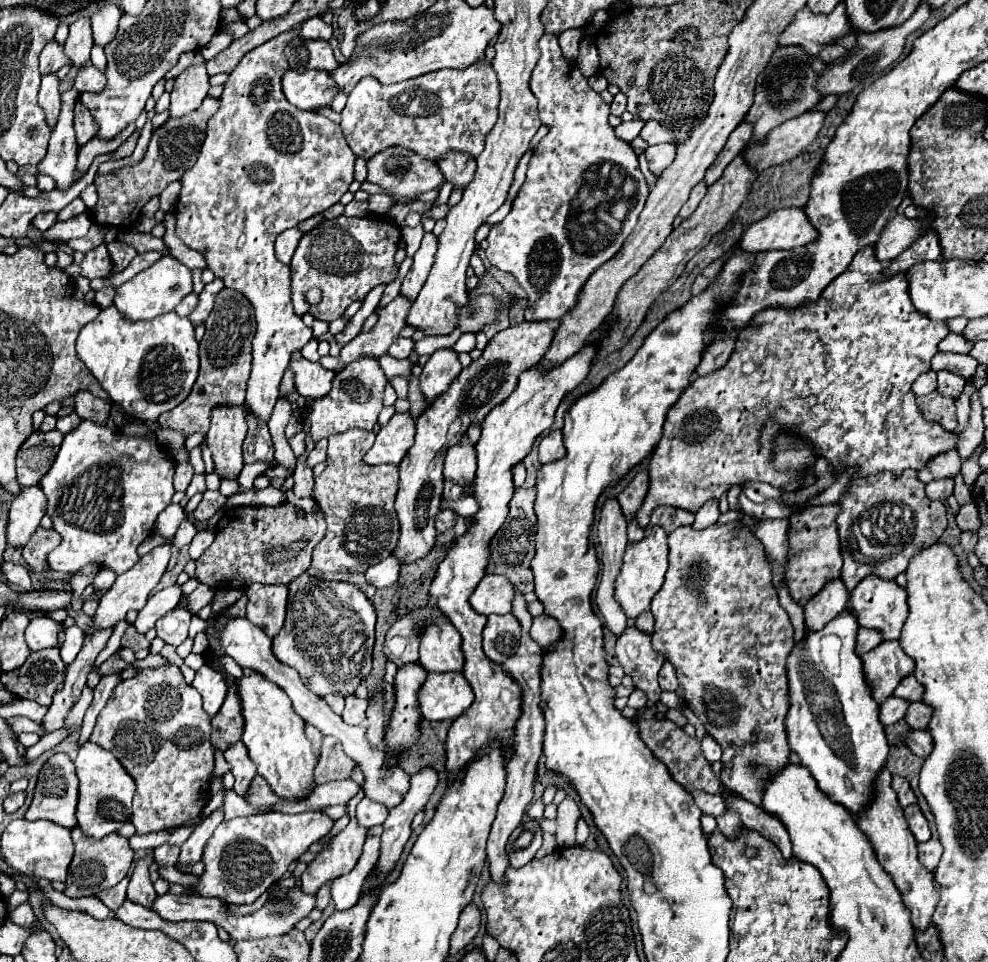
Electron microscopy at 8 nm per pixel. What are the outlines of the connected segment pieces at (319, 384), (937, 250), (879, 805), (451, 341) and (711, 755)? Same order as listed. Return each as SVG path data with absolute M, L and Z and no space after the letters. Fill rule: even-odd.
M299 351L293 353L291 367L295 371L295 389L299 395L321 399L331 391L331 381L335 377L335 371L329 371L319 363L307 361L305 357L301 357Z
M927 229L909 249L905 249L901 255L897 255L885 269L883 275L897 275L907 271L913 263L921 263L921 261L933 261L933 259L941 259L941 247L939 247L939 239L937 233Z
M883 769L881 775L877 777L875 801L857 819L857 825L867 835L867 839L871 841L881 867L893 877L893 883L901 891L903 903L911 911L913 927L923 931L925 927L929 927L931 915L933 915L933 911L935 911L935 907L939 903L939 887L937 887L937 881L935 881L933 873L927 871L917 859L917 841L915 841L913 833L909 831L909 825L907 825L907 821L903 817L903 809L901 809L901 805L897 801L897 795L891 789L891 773L889 773L889 769Z
M456 329L451 335L447 336L427 336L417 341L415 350L419 356L431 356L439 348L452 348L463 333Z
M705 735L705 739L701 741L701 747L703 747L703 755L707 757L709 763L721 759L721 747L719 747L719 743L717 743L713 737Z

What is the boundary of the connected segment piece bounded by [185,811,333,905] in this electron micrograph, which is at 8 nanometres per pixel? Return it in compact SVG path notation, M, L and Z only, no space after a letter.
M307 811L299 815L261 813L223 821L205 845L201 857L205 863L203 875L199 875L197 883L185 885L185 889L203 897L223 899L229 905L249 905L273 887L287 873L287 867L297 861L311 843L327 837L331 827L333 821L321 811Z

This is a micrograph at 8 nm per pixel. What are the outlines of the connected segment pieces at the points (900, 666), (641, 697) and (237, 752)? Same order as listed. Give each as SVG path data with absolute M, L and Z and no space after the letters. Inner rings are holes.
M883 641L869 653L861 655L861 659L871 695L879 705L893 693L901 679L915 669L915 661L901 649L899 641Z
M635 689L628 697L627 706L639 710L645 707L646 702L647 697L645 693L639 689Z
M239 741L233 747L229 747L229 751L225 751L225 759L231 765L231 773L235 775L235 787L233 791L241 797L247 795L249 785L253 781L253 777L257 775L257 767L255 763L249 759L247 755L247 747Z

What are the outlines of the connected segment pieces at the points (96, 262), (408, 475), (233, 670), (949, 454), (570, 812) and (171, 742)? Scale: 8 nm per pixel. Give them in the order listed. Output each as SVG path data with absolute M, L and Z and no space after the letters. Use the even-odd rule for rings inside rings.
M105 243L87 251L83 261L81 263L71 263L65 273L69 275L69 279L79 279L79 277L85 277L85 279L97 279L97 277L105 277L109 275L111 271L111 263L109 263L109 253L107 253L107 247Z
M523 321L521 325L511 325L509 329L499 331L489 341L483 355L477 361L473 361L469 367L465 367L461 371L461 375L453 381L453 387L449 387L449 391L445 395L441 395L441 399L435 399L433 405L429 409L425 409L423 415L417 419L415 443L407 451L407 457L403 457L403 461L399 465L399 493L397 493L397 499L395 499L395 511L397 511L399 523L401 523L401 537L399 537L395 555L403 563L411 563L411 561L417 561L417 559L425 557L435 543L435 535L437 535L435 515L441 509L439 503L441 503L441 493L443 493L443 457L445 457L445 451L453 443L457 443L457 439L461 439L461 435L467 431L467 427L471 423L481 425L481 419L485 419L485 415L495 405L499 405L505 397L511 395L513 387L517 387L519 375L541 361L541 357L549 349L549 339L553 337L553 327L557 327L557 323L559 321L553 321L553 323L525 323Z
M219 657L219 663L221 663L221 665L223 665L223 669L225 669L229 675L233 675L235 679L241 679L241 677L243 677L241 667L239 667L231 657Z
M951 449L951 451L945 451L943 455L933 457L933 459L927 463L927 467L923 467L923 469L917 471L917 477L919 477L923 483L929 483L929 481L941 479L941 477L955 477L959 471L961 471L959 453Z
M565 797L565 801L557 807L557 843L573 845L575 843L575 827L581 819L581 811L573 799Z
M167 663L157 669L141 669L135 677L121 681L107 705L97 717L91 741L103 749L109 749L119 763L129 771L137 783L133 797L133 819L137 835L151 831L167 831L195 819L209 801L209 779L215 767L213 747L209 743L211 717L201 707L201 695L193 685L187 685L179 667Z

